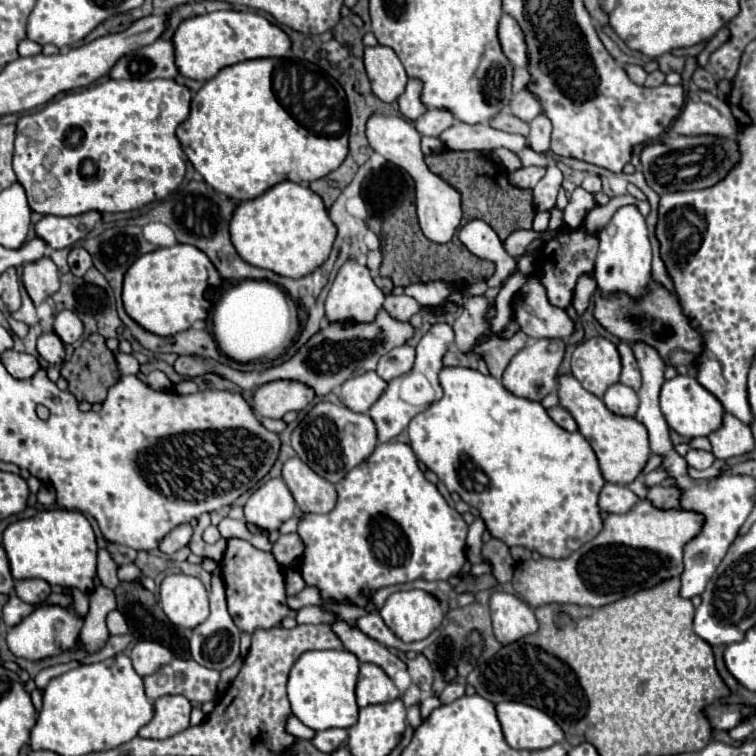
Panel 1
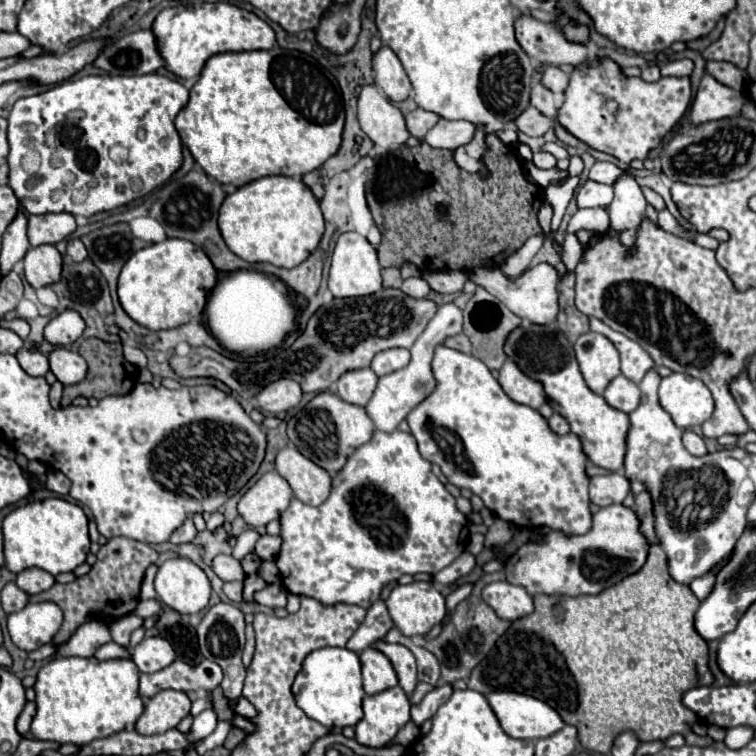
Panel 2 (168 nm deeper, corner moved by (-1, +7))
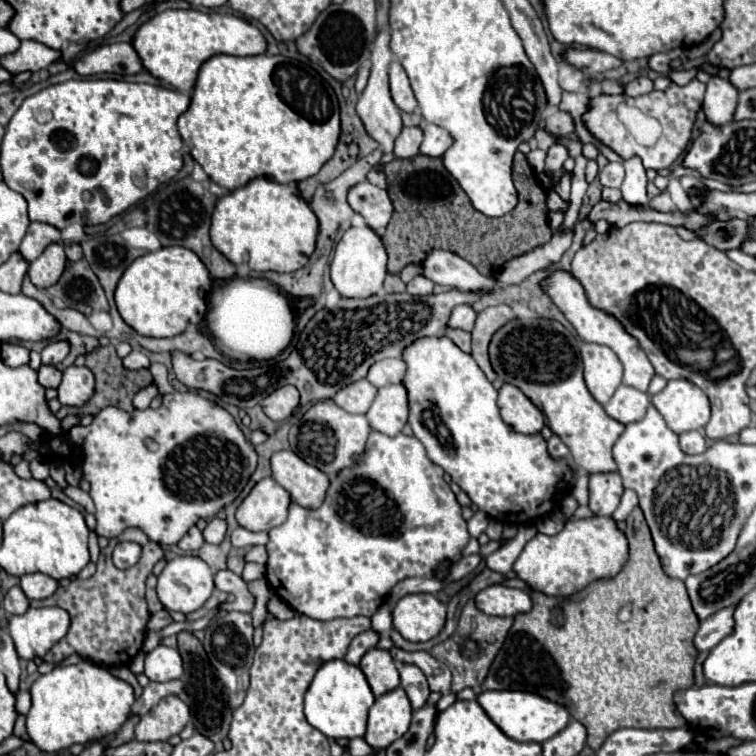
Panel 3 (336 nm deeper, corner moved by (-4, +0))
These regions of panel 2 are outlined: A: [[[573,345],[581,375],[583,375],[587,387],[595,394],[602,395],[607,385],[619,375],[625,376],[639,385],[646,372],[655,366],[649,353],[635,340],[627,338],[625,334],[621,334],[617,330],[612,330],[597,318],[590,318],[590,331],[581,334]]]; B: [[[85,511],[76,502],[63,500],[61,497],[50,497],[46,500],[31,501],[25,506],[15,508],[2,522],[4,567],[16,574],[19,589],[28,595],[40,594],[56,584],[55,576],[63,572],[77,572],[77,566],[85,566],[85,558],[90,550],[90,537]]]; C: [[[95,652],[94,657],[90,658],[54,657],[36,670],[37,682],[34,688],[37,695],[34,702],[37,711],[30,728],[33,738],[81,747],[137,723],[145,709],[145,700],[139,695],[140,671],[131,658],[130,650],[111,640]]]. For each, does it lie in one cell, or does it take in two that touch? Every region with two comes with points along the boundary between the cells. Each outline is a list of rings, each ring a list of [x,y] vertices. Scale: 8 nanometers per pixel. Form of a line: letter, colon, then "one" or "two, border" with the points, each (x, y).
A: two, border (590, 331), (602, 333), (614, 345), (619, 355), (619, 370), (621, 374)
B: two, border (16, 575), (27, 567), (40, 567), (53, 577)
C: two, border (93, 657), (101, 660), (124, 657), (131, 660)

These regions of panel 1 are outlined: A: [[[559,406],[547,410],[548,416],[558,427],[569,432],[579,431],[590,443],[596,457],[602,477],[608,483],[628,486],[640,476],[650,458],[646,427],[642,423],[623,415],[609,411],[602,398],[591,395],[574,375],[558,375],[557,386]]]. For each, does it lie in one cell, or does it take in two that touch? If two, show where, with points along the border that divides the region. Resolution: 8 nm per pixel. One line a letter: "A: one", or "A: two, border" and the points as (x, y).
A: two, border (558, 406), (561, 406), (571, 416), (577, 429)

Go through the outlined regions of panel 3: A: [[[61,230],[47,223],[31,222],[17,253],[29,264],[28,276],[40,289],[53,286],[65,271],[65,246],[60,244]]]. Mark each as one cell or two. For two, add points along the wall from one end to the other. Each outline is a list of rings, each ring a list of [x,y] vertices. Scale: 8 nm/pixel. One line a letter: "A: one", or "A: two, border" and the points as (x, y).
A: two, border (59, 242), (52, 242), (29, 264)

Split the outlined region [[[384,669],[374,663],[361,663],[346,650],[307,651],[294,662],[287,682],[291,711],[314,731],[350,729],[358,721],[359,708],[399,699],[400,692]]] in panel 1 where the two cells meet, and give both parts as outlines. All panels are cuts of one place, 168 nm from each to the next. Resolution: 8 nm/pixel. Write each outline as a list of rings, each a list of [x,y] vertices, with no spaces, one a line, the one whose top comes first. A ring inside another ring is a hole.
[[[346,650],[307,651],[294,662],[287,682],[287,697],[291,711],[306,727],[314,731],[350,729],[358,721],[359,708],[356,684],[361,662]]]
[[[361,663],[356,684],[358,708],[399,699],[400,692],[384,669],[374,663]]]

